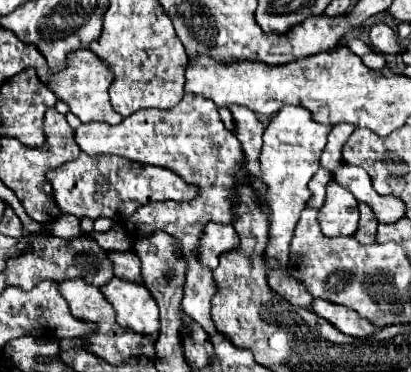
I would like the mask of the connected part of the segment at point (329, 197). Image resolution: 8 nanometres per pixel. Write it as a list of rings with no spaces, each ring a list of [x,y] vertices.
[[[330,181],[326,185],[326,203],[318,211],[318,223],[326,237],[352,235],[358,227],[358,201],[342,185]]]

